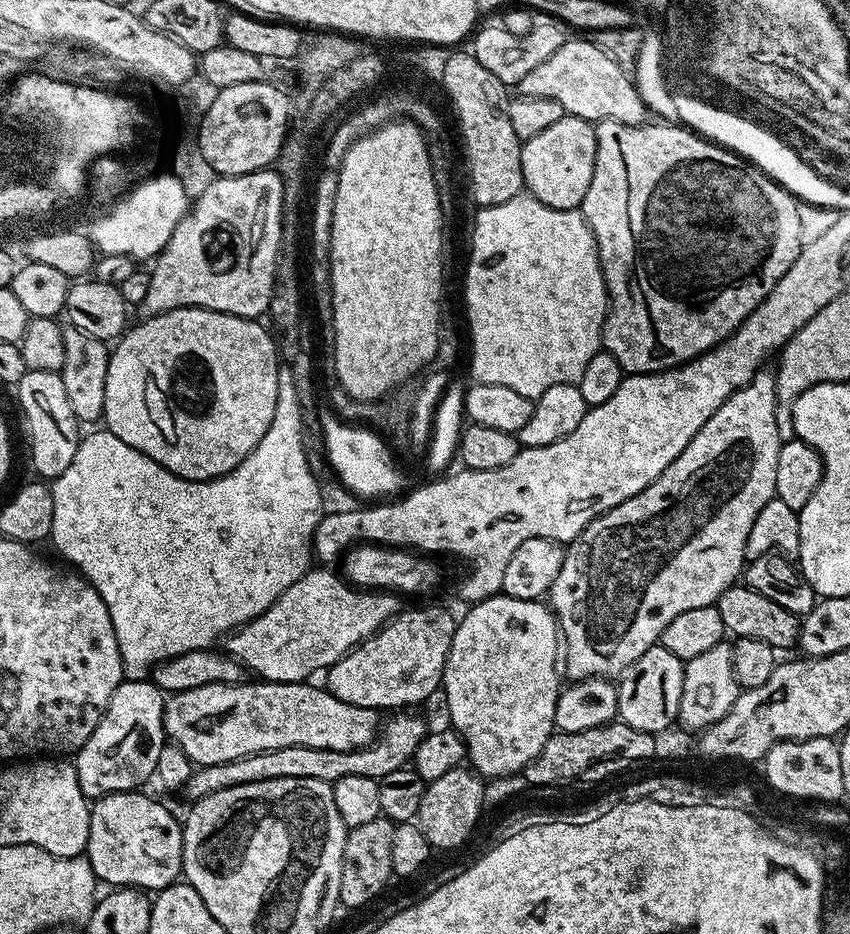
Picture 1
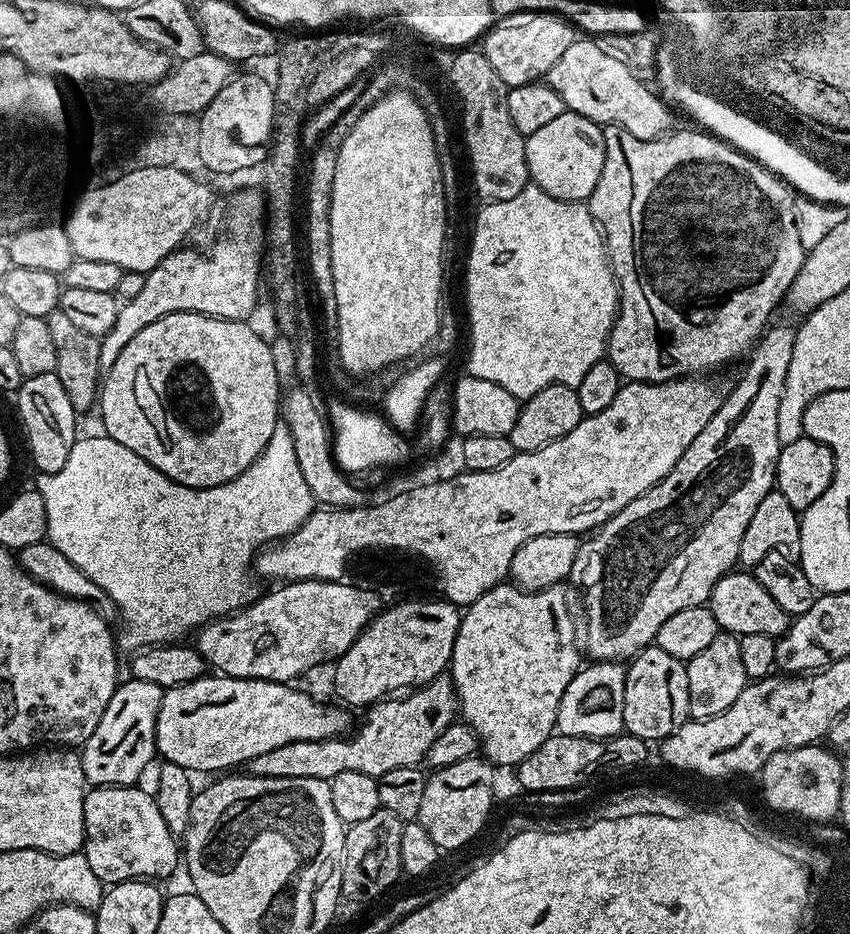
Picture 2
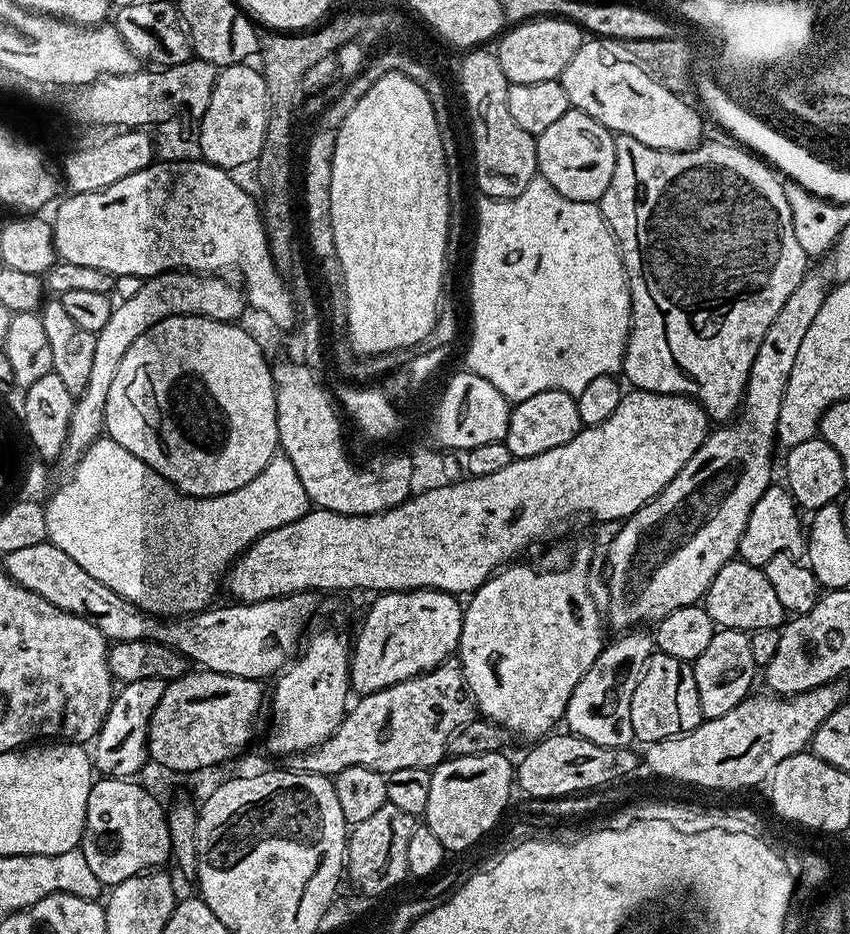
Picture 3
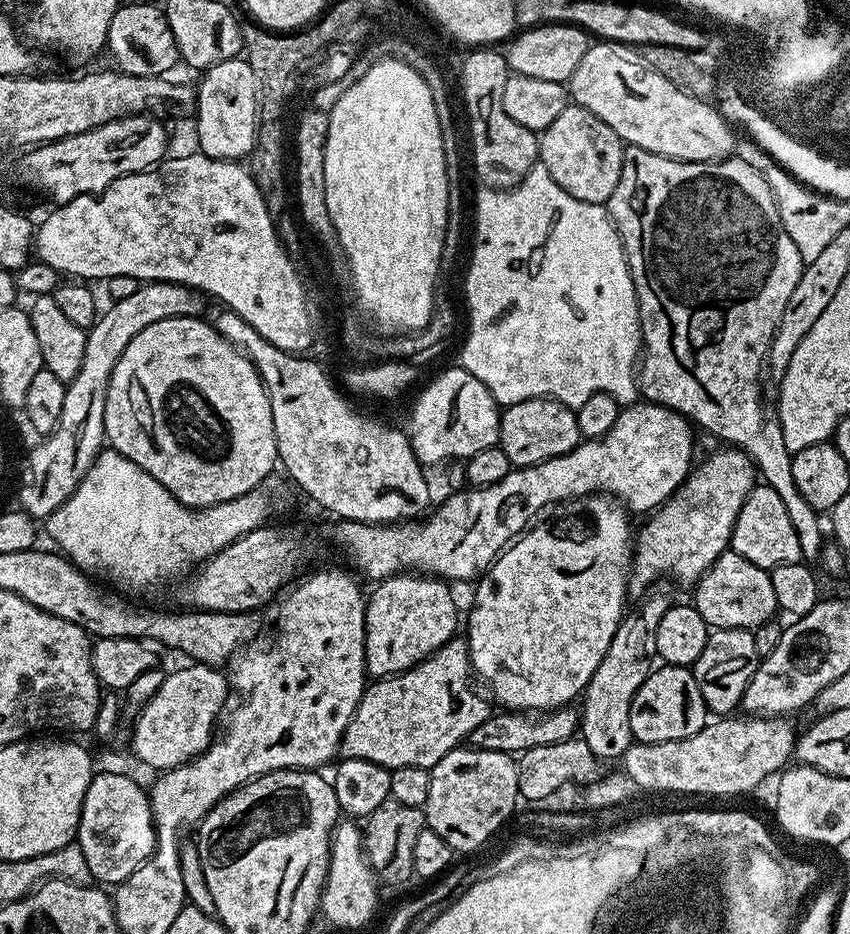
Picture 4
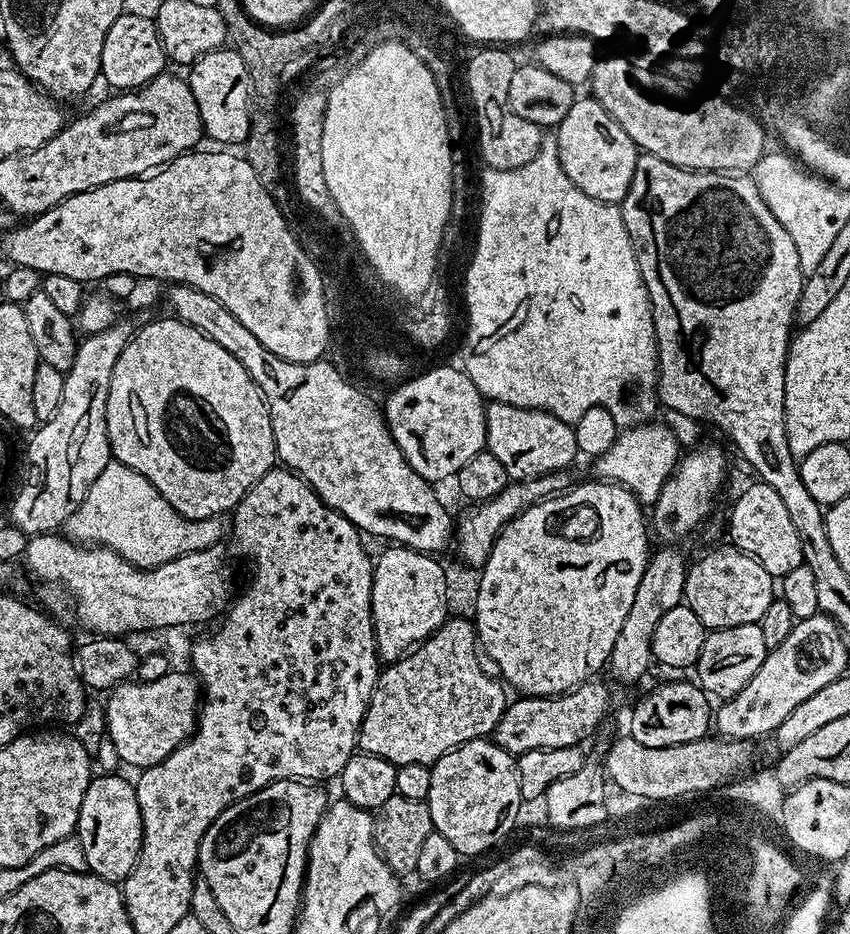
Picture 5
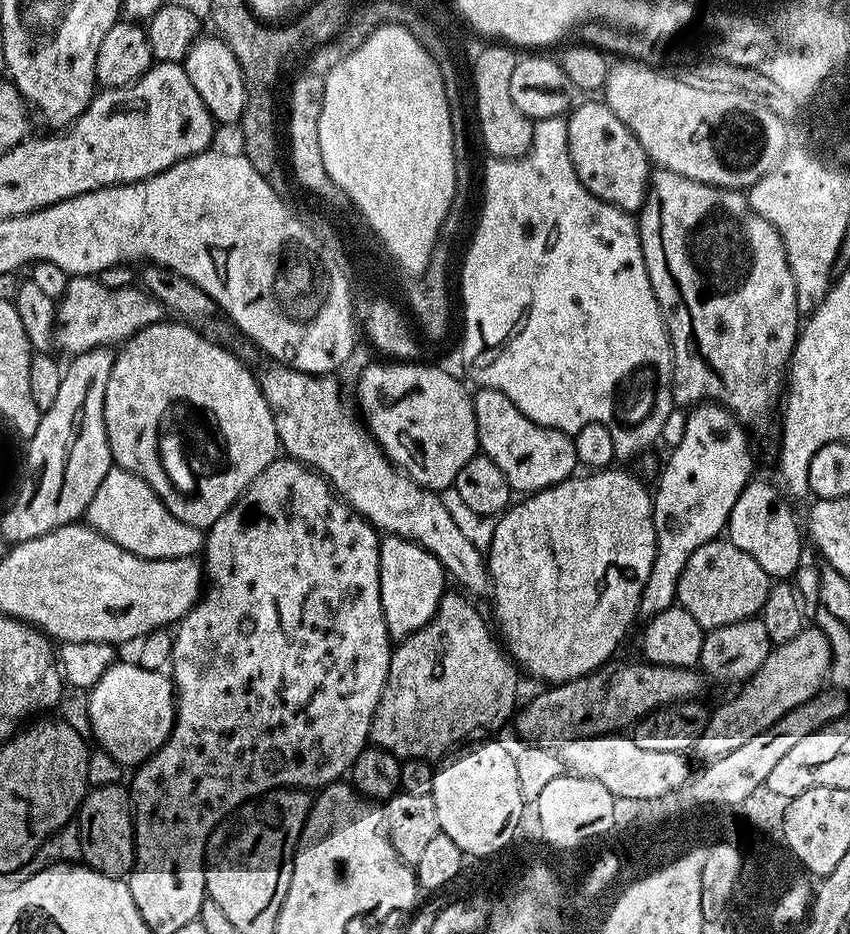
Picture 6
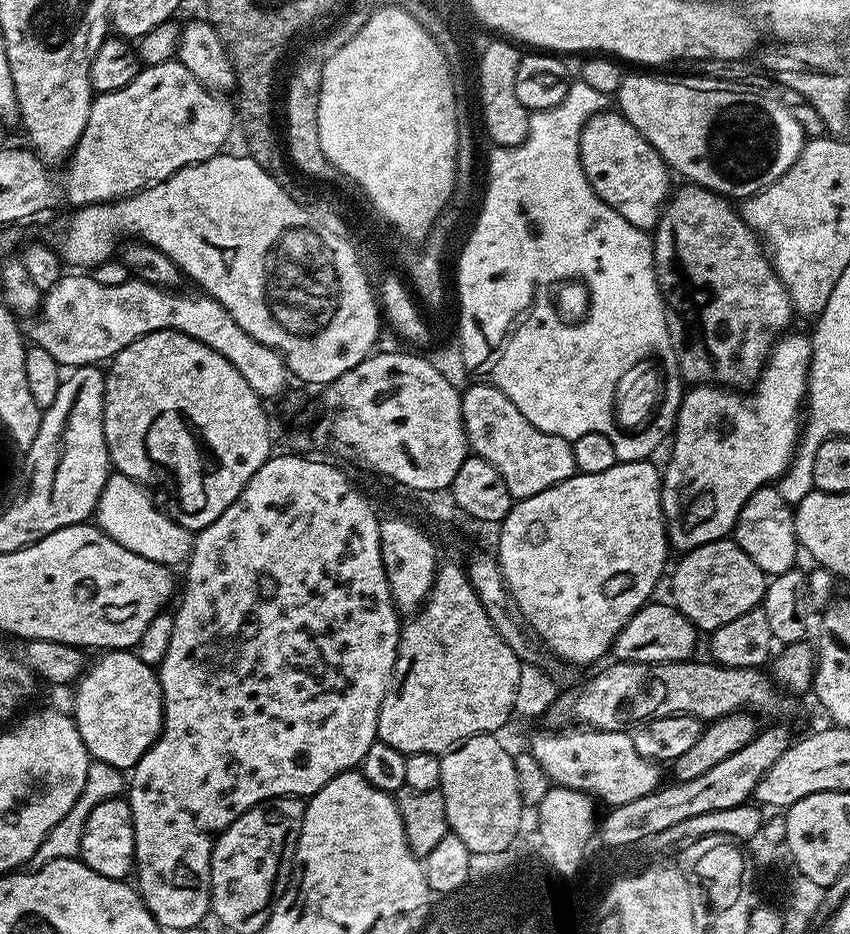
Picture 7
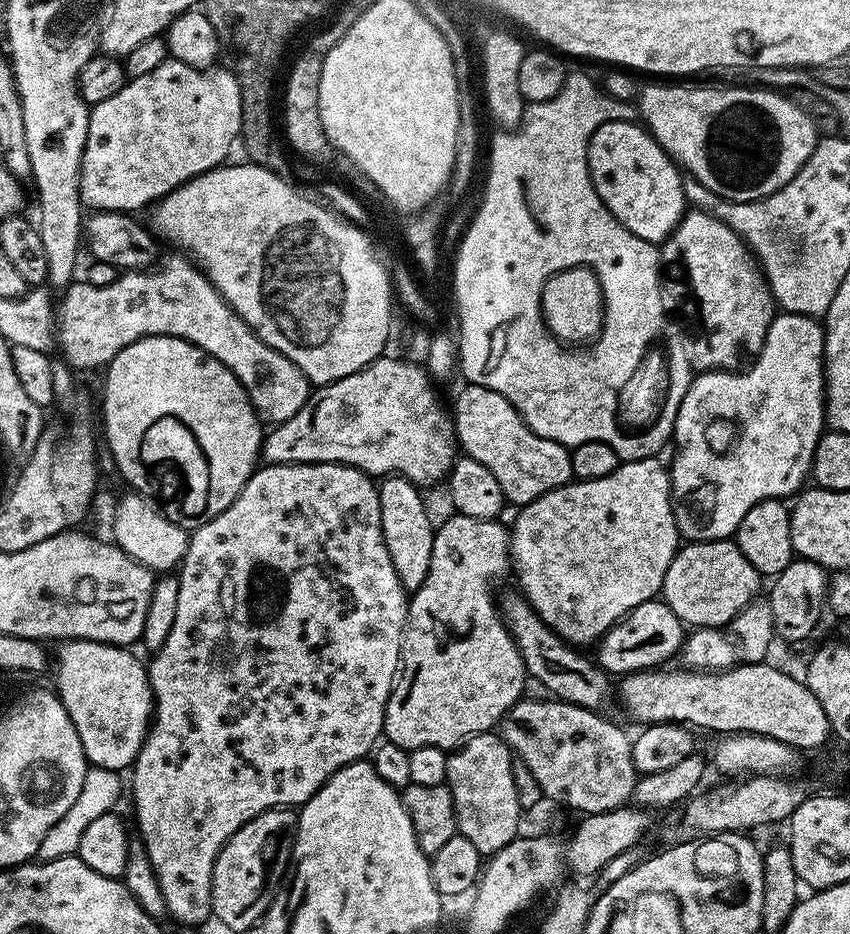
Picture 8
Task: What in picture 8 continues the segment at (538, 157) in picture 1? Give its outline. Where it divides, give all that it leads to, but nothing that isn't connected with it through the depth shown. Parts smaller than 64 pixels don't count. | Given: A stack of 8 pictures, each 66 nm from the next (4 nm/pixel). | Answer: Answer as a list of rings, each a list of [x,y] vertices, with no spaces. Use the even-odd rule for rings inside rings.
[[[639,123],[596,125],[588,143],[588,173],[598,198],[638,238],[657,246],[678,226],[686,211],[681,169],[652,133]]]

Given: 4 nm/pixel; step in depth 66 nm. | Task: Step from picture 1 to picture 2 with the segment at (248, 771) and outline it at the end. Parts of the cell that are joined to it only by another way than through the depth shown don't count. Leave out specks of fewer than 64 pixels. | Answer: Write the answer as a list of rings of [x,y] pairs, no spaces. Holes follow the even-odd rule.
[[[441,674],[435,676],[432,683],[417,687],[399,698],[377,700],[367,712],[368,721],[343,738],[299,740],[278,746],[266,754],[258,754],[258,758],[250,761],[251,775],[318,778],[331,782],[338,774],[346,774],[346,770],[358,770],[358,774],[379,778],[382,774],[390,774],[390,770],[417,767],[427,757],[438,734],[457,719],[456,688],[447,675]]]

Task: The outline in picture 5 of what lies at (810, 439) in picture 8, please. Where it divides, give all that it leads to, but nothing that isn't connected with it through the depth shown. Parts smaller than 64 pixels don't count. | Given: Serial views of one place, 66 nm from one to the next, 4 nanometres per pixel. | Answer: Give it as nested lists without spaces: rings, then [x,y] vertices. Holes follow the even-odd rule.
[[[704,444],[692,453],[685,455],[676,465],[676,471],[662,486],[662,494],[650,508],[650,528],[660,540],[668,545],[651,553],[648,565],[642,574],[642,582],[638,582],[638,591],[634,593],[634,603],[630,606],[626,619],[618,632],[617,641],[608,663],[608,670],[620,682],[638,681],[653,665],[653,636],[663,614],[674,606],[684,603],[684,587],[688,564],[684,560],[684,552],[674,545],[684,540],[712,512],[712,499],[720,492],[724,484],[724,471],[728,468],[728,460],[724,452],[716,444]]]

